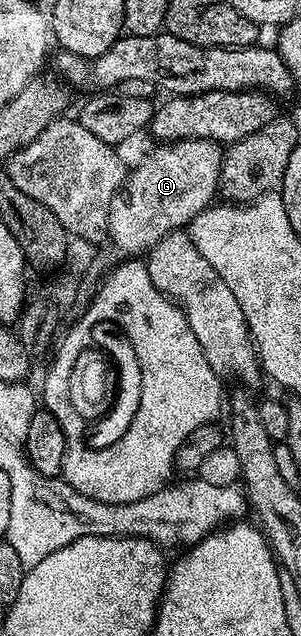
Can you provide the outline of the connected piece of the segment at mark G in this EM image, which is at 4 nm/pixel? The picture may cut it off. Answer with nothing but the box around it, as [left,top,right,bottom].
[107,140,224,258]

